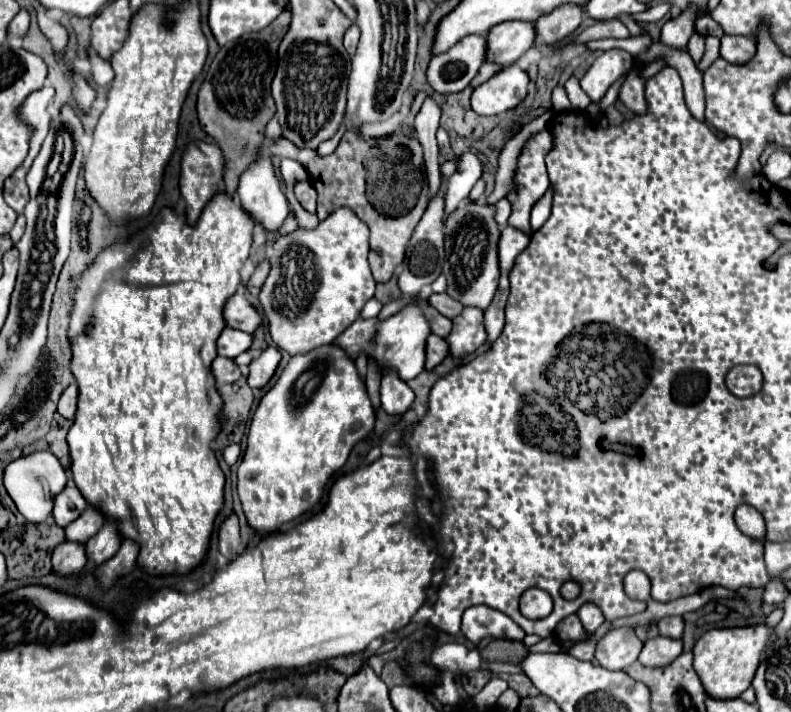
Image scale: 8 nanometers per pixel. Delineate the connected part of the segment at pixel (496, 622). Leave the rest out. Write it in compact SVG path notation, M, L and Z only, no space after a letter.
M472 606L462 616L462 634L474 644L486 636L506 638L506 640L524 640L524 630L516 626L506 614L492 610L488 606Z

